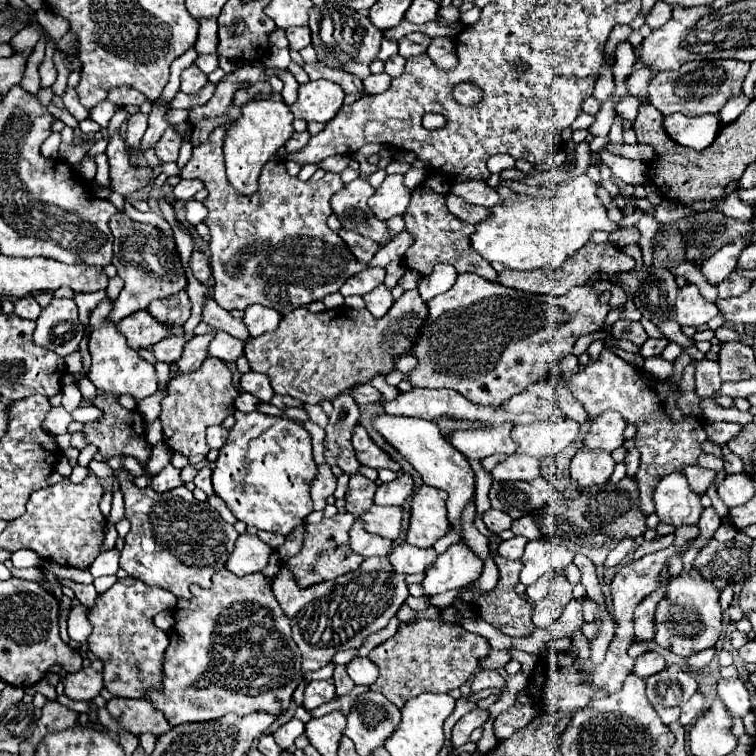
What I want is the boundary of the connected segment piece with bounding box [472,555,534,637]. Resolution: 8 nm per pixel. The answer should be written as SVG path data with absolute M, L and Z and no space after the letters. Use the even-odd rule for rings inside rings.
M500 555L494 557L494 563L498 567L498 573L500 573L500 579L496 583L496 587L480 597L476 597L472 601L472 609L478 613L478 617L482 617L484 621L488 621L490 625L502 629L506 635L512 635L512 637L524 637L524 635L530 635L534 631L534 623L532 623L532 605L528 601L524 601L522 597L516 595L514 587L518 585L518 577L520 577L520 571L522 571L522 563L520 561L510 561L510 559L504 559Z

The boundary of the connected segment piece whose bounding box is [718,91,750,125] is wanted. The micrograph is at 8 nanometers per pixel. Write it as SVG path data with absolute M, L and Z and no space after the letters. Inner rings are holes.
M740 91L736 97L732 97L730 99L730 103L726 103L726 107L718 113L720 115L720 121L722 121L722 125L726 125L728 121L734 121L744 109L746 109L746 105L750 103L750 99Z

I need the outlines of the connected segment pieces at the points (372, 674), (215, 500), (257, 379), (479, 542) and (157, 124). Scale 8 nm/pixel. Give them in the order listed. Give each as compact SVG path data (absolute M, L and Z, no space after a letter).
M368 657L354 659L348 663L348 675L354 683L370 685L378 677L378 667L374 667L374 663L370 663Z
M212 495L212 497L208 497L208 503L210 503L210 507L214 507L220 515L222 515L222 519L226 519L228 523L236 523L236 517L232 515L232 511L226 507L226 503L218 497L218 495Z
M254 371L244 373L240 379L240 387L242 387L242 391L252 393L254 397L258 397L264 403L268 403L274 395L274 391L270 387L270 377L264 373L254 373Z
M474 497L468 501L466 509L462 511L462 539L466 541L468 547L472 547L478 557L486 559L488 557L488 539L474 527L474 517L476 517L476 507L474 507Z
M162 101L158 105L152 105L152 111L150 111L150 119L148 119L148 129L144 133L144 139L142 139L142 151L152 147L160 137L162 133L168 129L168 121L166 121L166 113L170 111L170 103L168 101Z

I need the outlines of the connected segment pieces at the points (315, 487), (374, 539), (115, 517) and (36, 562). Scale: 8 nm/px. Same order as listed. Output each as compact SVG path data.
M318 465L316 479L312 481L310 488L313 510L323 510L326 506L326 497L336 491L336 477L332 475L330 465Z
M358 521L350 531L350 545L358 555L366 559L372 555L388 555L392 549L392 541L382 539L380 535L366 535L366 531L362 531L362 523Z
M114 491L114 501L112 501L112 513L108 517L108 521L118 523L124 517L124 499L122 499L122 491Z
M30 549L14 551L12 563L14 563L14 567L42 567L42 559L38 557L38 553L34 553Z

